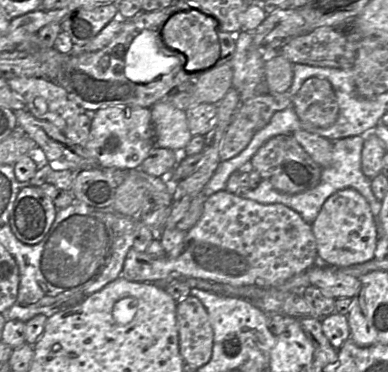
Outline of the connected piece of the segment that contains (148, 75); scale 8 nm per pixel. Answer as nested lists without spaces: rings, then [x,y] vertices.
[[[143,31],[131,43],[125,58],[124,73],[135,83],[147,83],[175,68],[176,58],[161,51],[161,36]]]

